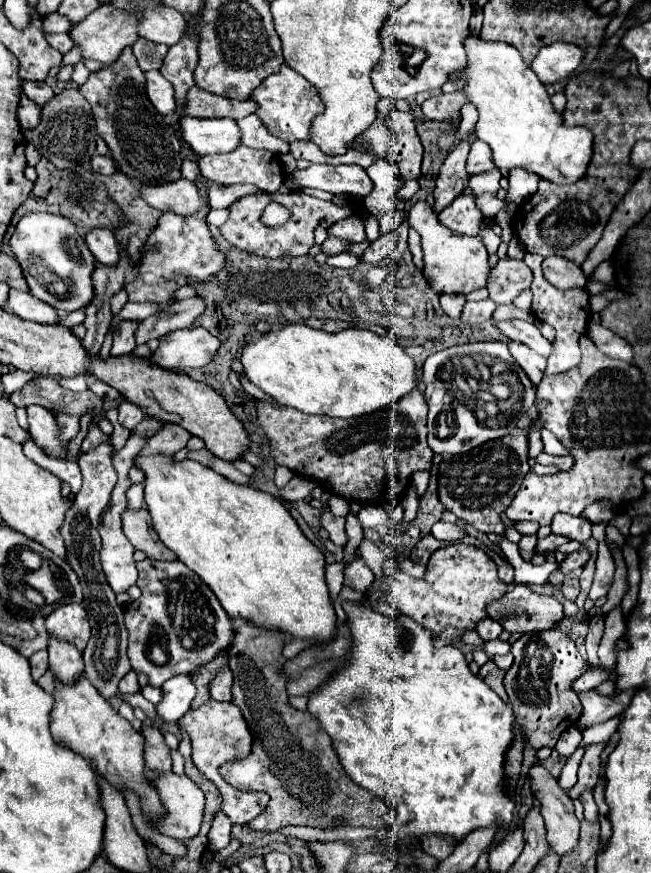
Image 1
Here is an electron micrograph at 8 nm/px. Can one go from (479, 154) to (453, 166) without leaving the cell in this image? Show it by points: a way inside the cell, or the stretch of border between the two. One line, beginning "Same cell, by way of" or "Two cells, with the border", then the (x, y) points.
Two cells, with the border (469, 176), (469, 173), (466, 171), (465, 164), (471, 149), (471, 144), (477, 138)

